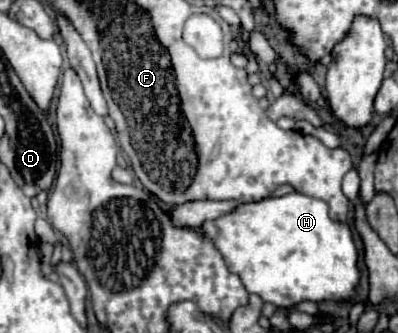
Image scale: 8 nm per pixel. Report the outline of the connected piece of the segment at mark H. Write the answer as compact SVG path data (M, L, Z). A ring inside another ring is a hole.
M286 193L282 197L264 197L252 203L240 203L230 213L202 223L202 233L222 253L228 269L238 273L248 293L260 295L266 303L276 307L292 307L302 301L326 301L326 299L350 299L360 279L356 267L358 251L348 225L330 221L328 205L320 199L304 193Z

